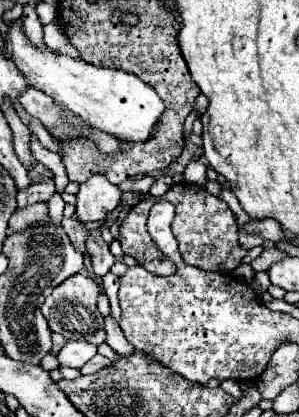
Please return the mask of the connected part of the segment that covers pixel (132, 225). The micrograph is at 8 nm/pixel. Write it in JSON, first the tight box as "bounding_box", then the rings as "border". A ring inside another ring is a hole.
{"bounding_box":[119,201,177,277],"border":[[[143,201],[133,209],[129,209],[129,213],[125,215],[121,223],[121,237],[119,237],[123,253],[135,257],[137,263],[143,265],[147,271],[151,271],[153,275],[159,277],[173,275],[177,267],[169,257],[165,257],[157,249],[155,241],[147,231],[145,219],[147,219],[147,209],[143,209]]]}

